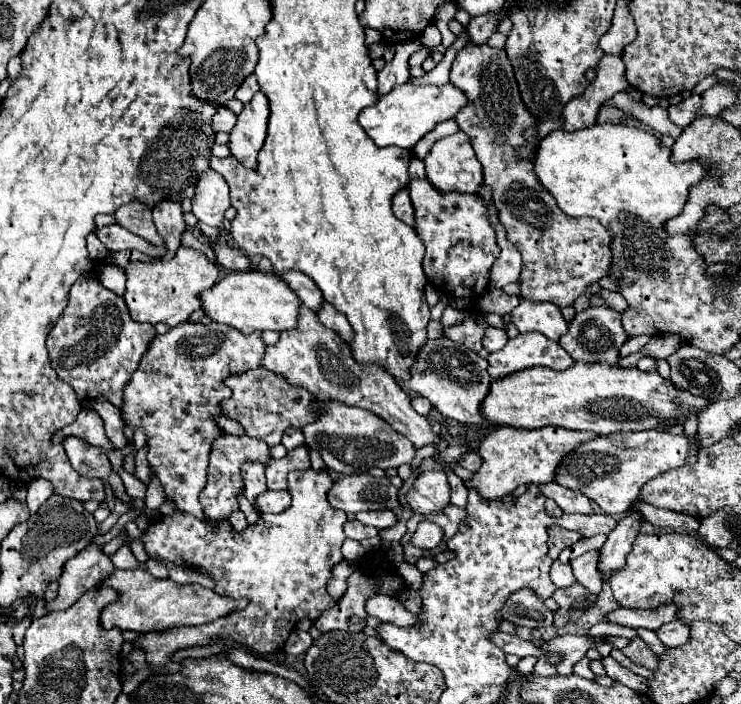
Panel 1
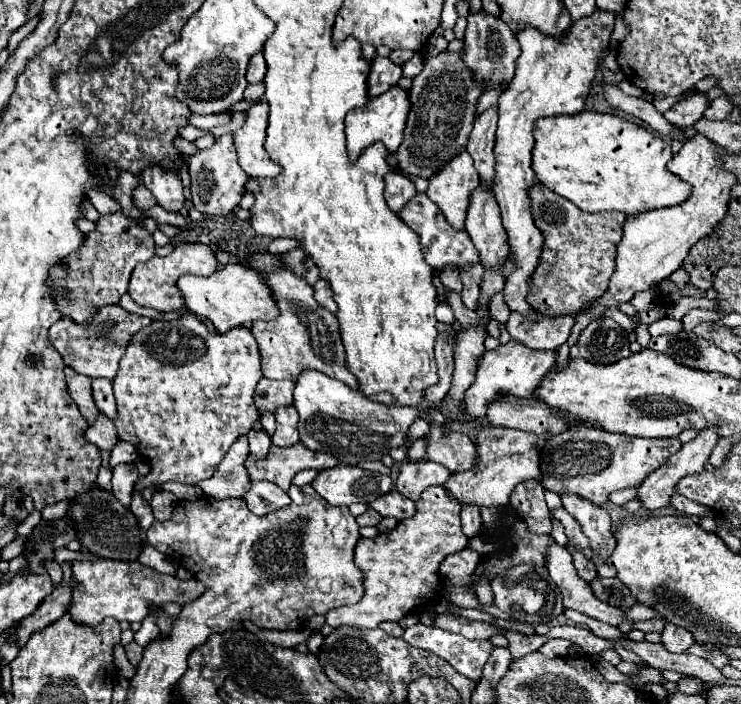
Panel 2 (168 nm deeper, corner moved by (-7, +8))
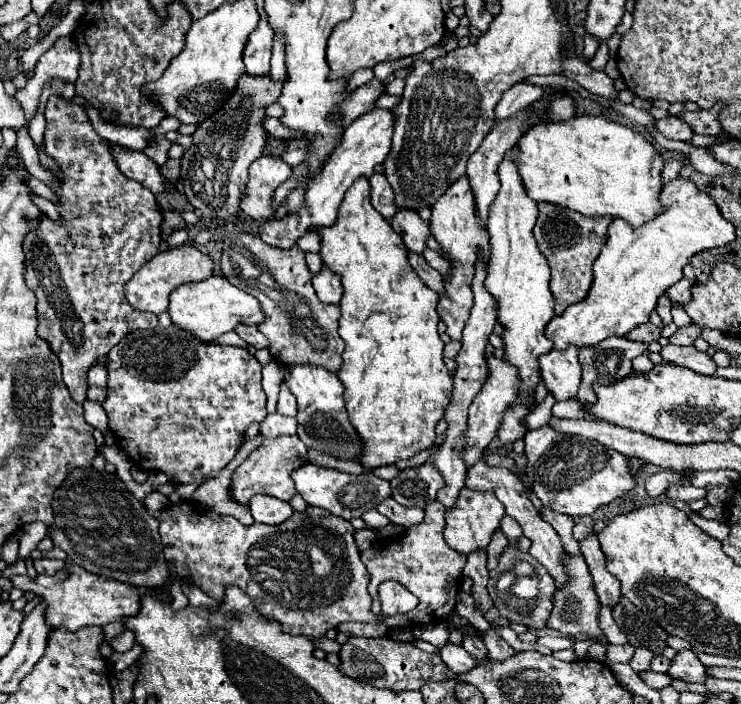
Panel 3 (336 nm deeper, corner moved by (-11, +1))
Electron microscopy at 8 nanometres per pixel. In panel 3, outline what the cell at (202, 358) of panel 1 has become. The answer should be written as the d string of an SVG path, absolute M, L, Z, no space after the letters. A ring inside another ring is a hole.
M178 326L136 330L108 352L108 398L102 406L118 446L130 458L142 460L142 468L164 472L172 484L202 484L216 478L234 458L244 442L246 428L266 418L260 370L260 362L248 348L208 344Z

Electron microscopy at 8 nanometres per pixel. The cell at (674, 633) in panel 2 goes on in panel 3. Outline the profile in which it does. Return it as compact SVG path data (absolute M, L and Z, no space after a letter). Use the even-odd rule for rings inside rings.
M678 650L678 654L670 660L668 674L686 682L704 682L708 676L706 666L692 650Z

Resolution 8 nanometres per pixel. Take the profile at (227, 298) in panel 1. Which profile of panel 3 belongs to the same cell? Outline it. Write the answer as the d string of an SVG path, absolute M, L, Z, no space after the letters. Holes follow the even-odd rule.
M210 276L204 282L190 282L190 284L178 286L170 294L168 312L176 326L180 326L182 330L194 334L196 338L200 338L204 342L212 342L218 336L222 336L230 330L236 330L240 324L256 326L256 324L264 322L264 316L266 316L254 296L250 296L244 290L230 284L224 276Z

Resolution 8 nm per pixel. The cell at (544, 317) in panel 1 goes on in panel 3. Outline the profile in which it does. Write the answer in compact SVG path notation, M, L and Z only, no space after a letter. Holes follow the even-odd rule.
M572 344L564 350L552 348L548 354L538 358L538 364L546 388L556 396L556 400L576 398L580 384L580 364L578 350Z

